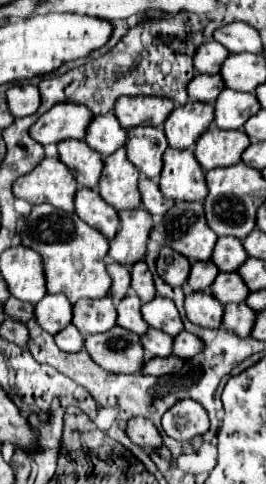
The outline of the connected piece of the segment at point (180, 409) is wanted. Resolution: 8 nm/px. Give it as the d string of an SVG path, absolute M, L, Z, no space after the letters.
M180 400L162 416L162 428L174 440L192 440L208 430L208 414L196 400Z

